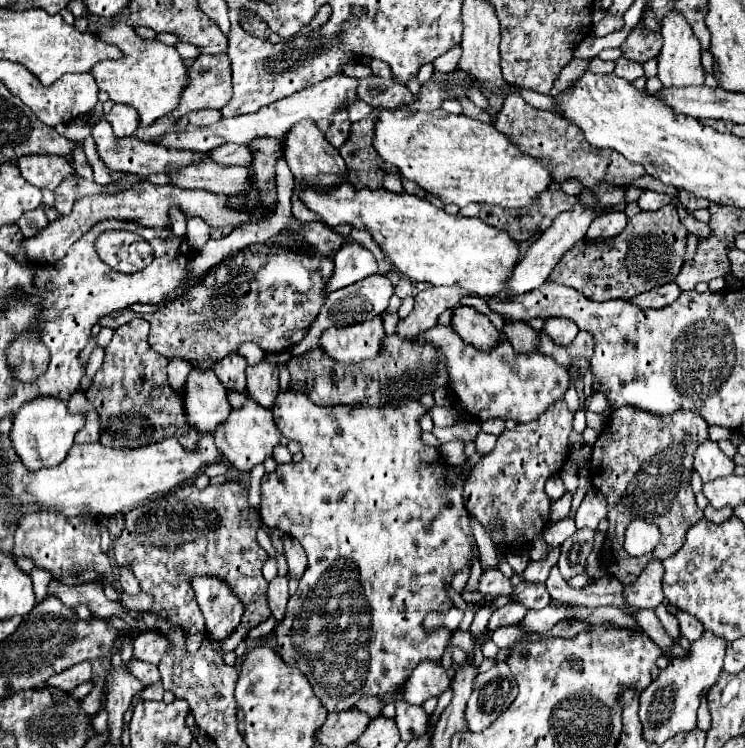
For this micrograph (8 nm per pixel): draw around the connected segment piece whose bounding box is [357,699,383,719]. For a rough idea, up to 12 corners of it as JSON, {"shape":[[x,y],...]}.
{"shape":[[369,699],[369,703],[357,709],[367,713],[371,719],[379,717],[383,707],[379,699]]}

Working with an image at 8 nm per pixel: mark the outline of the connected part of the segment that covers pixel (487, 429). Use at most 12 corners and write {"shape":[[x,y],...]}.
{"shape":[[487,419],[481,423],[483,433],[499,437],[505,421]]}

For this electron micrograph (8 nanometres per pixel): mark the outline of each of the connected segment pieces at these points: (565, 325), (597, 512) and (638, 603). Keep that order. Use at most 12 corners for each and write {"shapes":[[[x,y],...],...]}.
{"shapes":[[[549,317],[541,333],[569,345],[579,327],[565,317]],[[589,489],[581,501],[577,529],[597,529],[607,515],[601,491]],[[651,559],[625,587],[633,609],[661,603],[661,561]]]}

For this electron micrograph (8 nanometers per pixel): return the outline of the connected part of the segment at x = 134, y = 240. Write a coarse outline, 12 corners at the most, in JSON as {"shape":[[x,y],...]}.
{"shape":[[107,231],[99,257],[119,273],[143,271],[153,249],[141,237]]}

